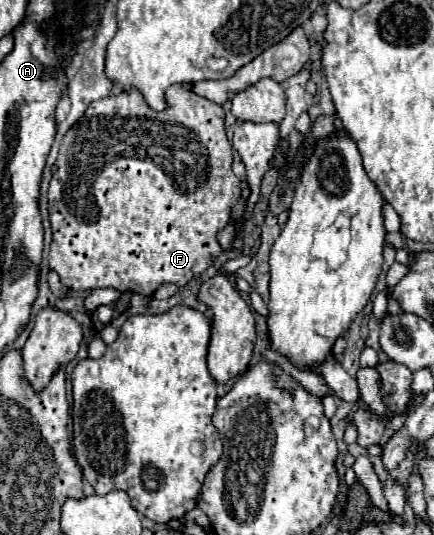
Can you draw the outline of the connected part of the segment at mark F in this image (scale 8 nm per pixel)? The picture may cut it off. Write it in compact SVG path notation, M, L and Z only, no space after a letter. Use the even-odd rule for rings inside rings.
M184 85L168 87L164 111L150 109L138 89L128 89L118 95L108 95L104 99L98 99L96 103L88 107L84 117L76 125L72 125L70 131L64 135L56 167L58 169L48 189L48 209L50 209L50 223L52 223L52 235L54 235L50 245L50 269L56 271L60 275L60 281L74 291L114 287L118 291L134 291L142 295L152 295L164 283L174 283L178 287L184 287L192 277L200 275L206 267L210 267L212 261L222 253L220 245L216 243L216 233L228 225L230 207L232 203L240 199L240 193L242 193L240 181L232 171L232 145L224 131L224 109L192 93Z

